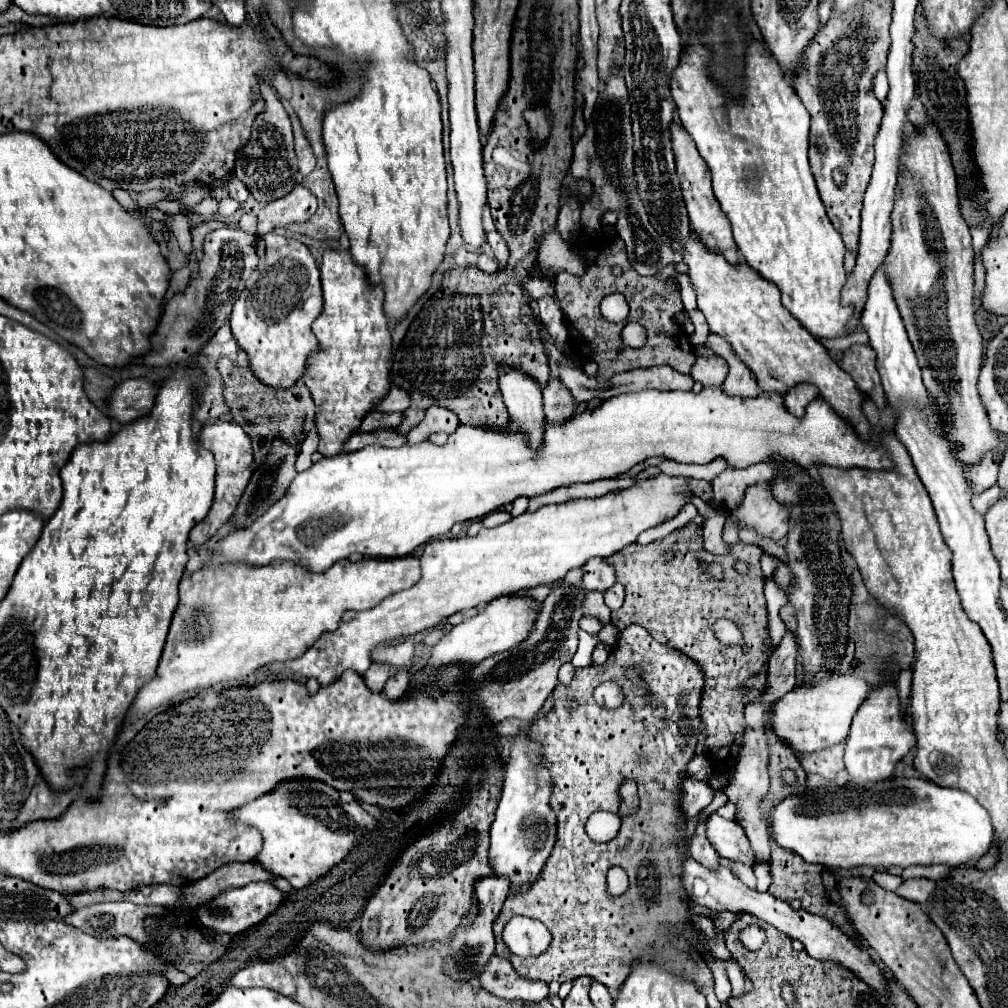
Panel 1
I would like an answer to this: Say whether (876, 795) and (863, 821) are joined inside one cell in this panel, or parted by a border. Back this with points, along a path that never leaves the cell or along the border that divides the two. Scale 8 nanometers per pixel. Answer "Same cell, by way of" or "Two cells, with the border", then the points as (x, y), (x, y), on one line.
Same cell, by way of (871, 809)

